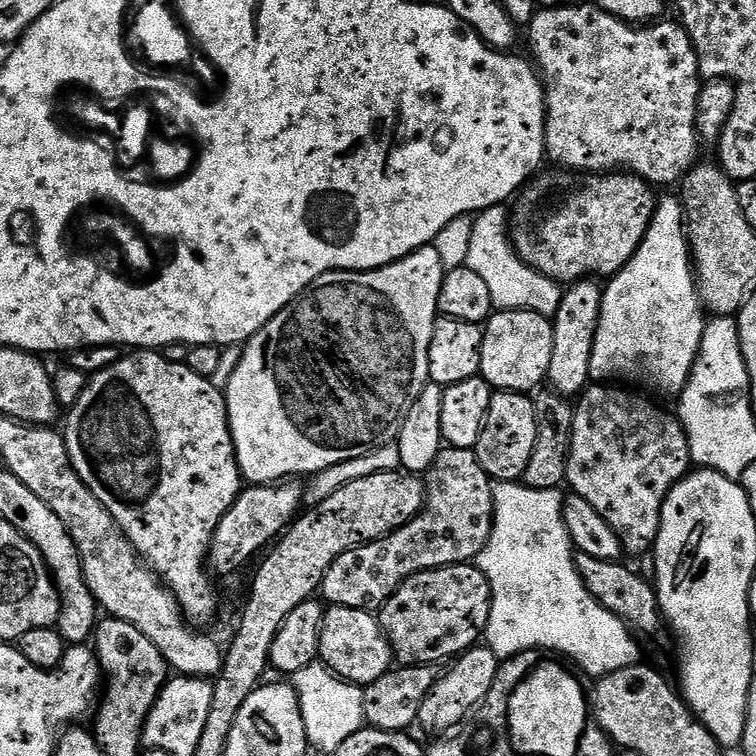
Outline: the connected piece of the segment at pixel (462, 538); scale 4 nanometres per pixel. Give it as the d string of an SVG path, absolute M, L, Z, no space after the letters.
M442 447L426 472L424 508L406 526L339 556L320 583L323 599L338 608L379 610L414 574L475 561L492 533L492 486L473 449Z

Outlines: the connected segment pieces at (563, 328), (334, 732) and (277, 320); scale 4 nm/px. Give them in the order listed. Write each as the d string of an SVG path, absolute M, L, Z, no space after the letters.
M592 278L577 280L576 283L564 288L562 306L558 306L558 314L552 320L554 354L550 354L550 370L547 378L551 391L576 398L589 387L590 354L594 354L594 338L598 330L603 297L603 287Z
M323 662L306 666L306 670L298 670L290 683L295 688L300 699L302 722L306 726L306 738L313 749L320 752L335 754L338 746L346 742L355 732L365 727L362 698L364 688L358 684L351 684L332 673Z
M429 246L419 248L417 252L412 252L379 270L327 272L322 274L322 278L315 280L309 288L302 290L300 296L295 296L265 328L258 330L258 334L250 337L243 345L244 353L238 362L238 370L234 370L234 375L230 377L226 389L228 425L236 447L236 461L240 467L241 477L249 485L275 484L287 481L289 478L304 478L300 476L308 478L350 458L362 458L398 440L403 423L413 409L414 402L418 402L424 388L430 383L428 378L430 338L434 334L434 326L438 319L436 303L445 271L442 258L438 258L438 250L434 246Z

